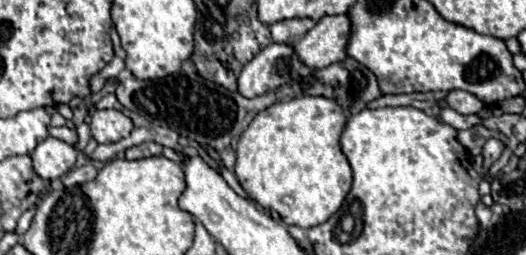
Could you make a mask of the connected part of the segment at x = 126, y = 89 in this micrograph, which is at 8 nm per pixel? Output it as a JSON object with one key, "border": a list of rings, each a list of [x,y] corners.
{"border":[[[186,63],[178,73],[168,75],[164,79],[156,79],[156,81],[140,81],[140,79],[124,79],[120,81],[120,85],[116,87],[116,97],[118,101],[130,109],[136,111],[138,115],[146,117],[150,125],[158,125],[158,127],[170,127],[174,131],[178,131],[184,137],[196,139],[200,145],[210,145],[220,153],[222,163],[228,169],[234,169],[234,161],[236,161],[236,143],[240,139],[240,135],[244,133],[244,129],[250,125],[250,121],[264,111],[266,107],[270,107],[276,101],[288,101],[292,97],[296,97],[296,93],[300,95],[300,83],[292,81],[276,91],[270,91],[266,95],[254,97],[254,99],[246,99],[238,93],[238,103],[236,103],[236,93],[226,91],[224,87],[202,79],[192,63]]]}

